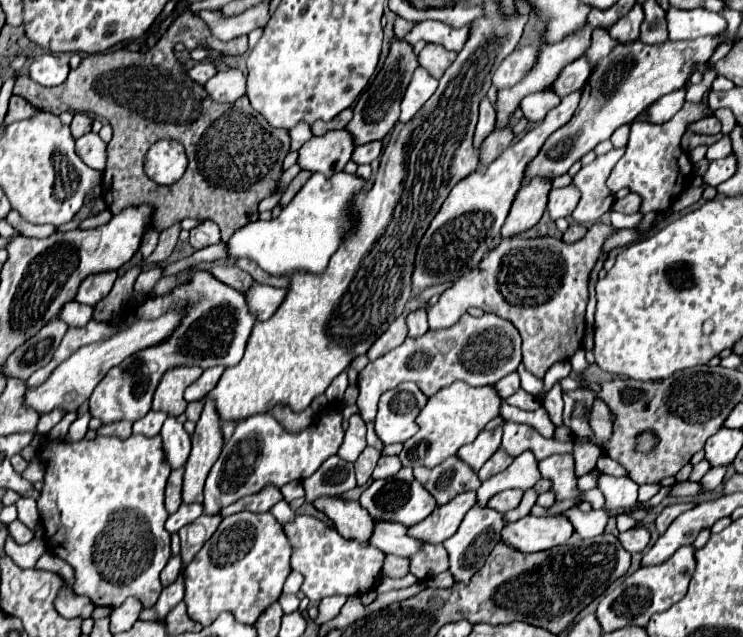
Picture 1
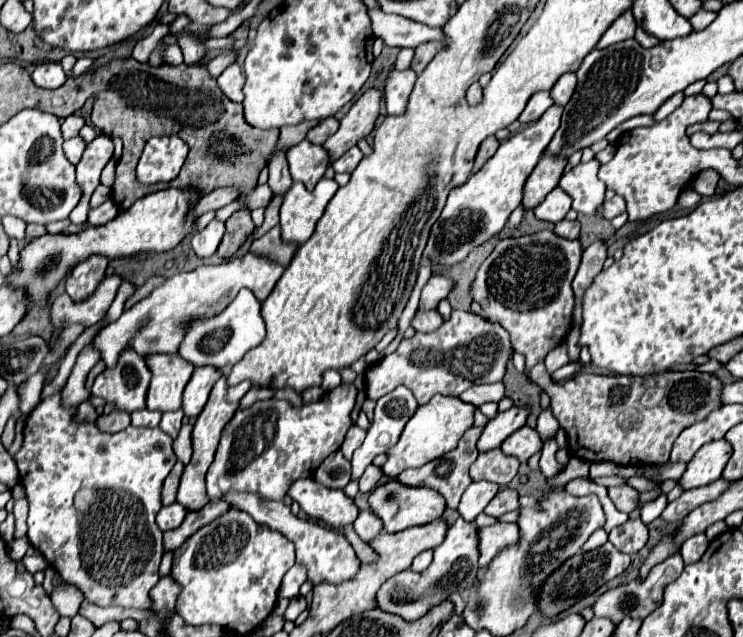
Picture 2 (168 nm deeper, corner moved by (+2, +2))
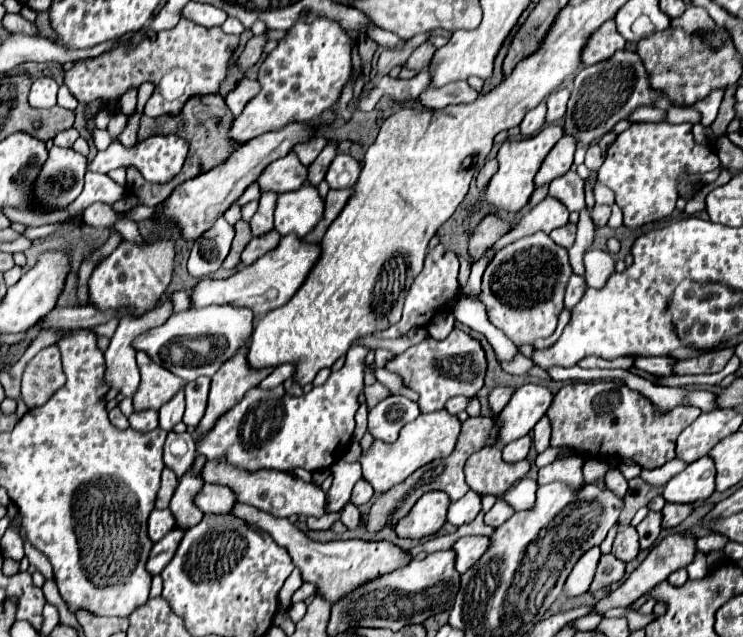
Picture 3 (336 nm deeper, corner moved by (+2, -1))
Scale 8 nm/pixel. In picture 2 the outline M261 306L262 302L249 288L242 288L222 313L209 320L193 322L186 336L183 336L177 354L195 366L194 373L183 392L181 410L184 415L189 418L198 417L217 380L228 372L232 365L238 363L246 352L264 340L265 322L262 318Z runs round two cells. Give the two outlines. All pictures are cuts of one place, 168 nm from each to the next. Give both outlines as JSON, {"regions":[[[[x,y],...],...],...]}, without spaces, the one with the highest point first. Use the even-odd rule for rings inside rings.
{"regions":[[[[242,288],[222,313],[209,320],[193,322],[186,336],[183,336],[177,354],[195,367],[211,366],[225,373],[228,372],[232,365],[246,355],[246,352],[264,340],[265,322],[262,318],[261,306],[262,302],[249,288]]],[[[198,366],[190,377],[182,397],[182,411],[189,418],[198,417],[214,384],[225,372],[216,367]]]]}

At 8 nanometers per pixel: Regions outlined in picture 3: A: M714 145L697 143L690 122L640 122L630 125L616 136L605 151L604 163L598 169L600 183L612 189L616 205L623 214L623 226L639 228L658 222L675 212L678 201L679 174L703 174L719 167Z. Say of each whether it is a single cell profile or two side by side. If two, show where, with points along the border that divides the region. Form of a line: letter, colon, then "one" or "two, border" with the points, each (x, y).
A: one

